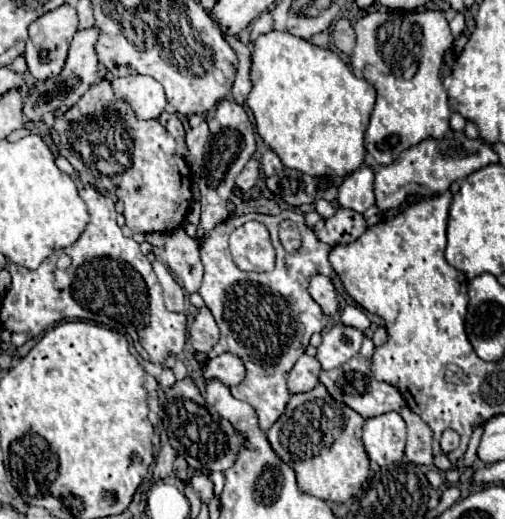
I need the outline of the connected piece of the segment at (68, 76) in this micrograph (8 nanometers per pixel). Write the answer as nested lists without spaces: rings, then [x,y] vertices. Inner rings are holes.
[[[84,29],[78,31],[70,43],[68,49],[68,59],[66,65],[62,69],[62,73],[58,77],[46,79],[46,81],[36,81],[24,95],[24,115],[28,121],[42,121],[48,113],[56,113],[56,111],[66,111],[70,107],[74,107],[78,103],[78,99],[90,89],[90,85],[98,79],[98,59],[94,53],[94,43],[98,37],[98,29]]]

